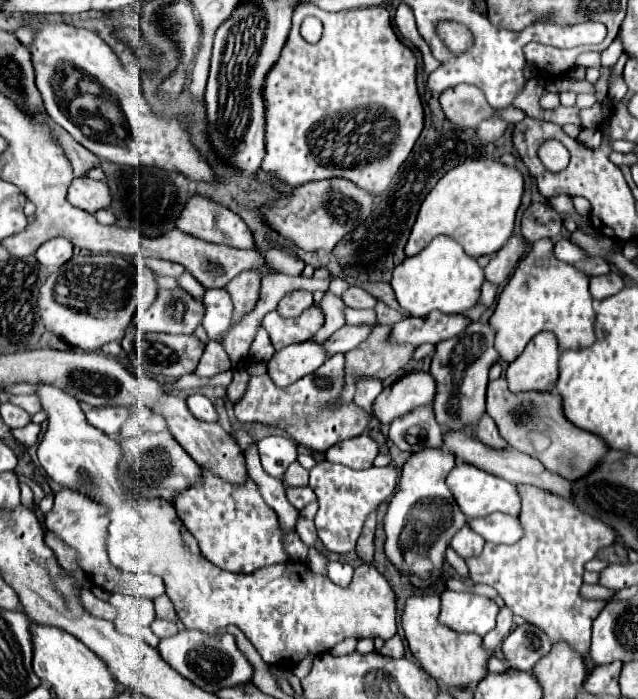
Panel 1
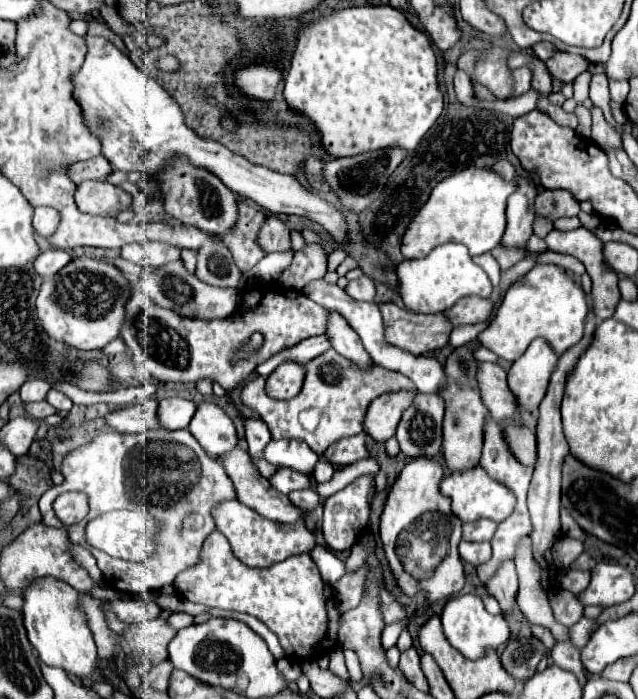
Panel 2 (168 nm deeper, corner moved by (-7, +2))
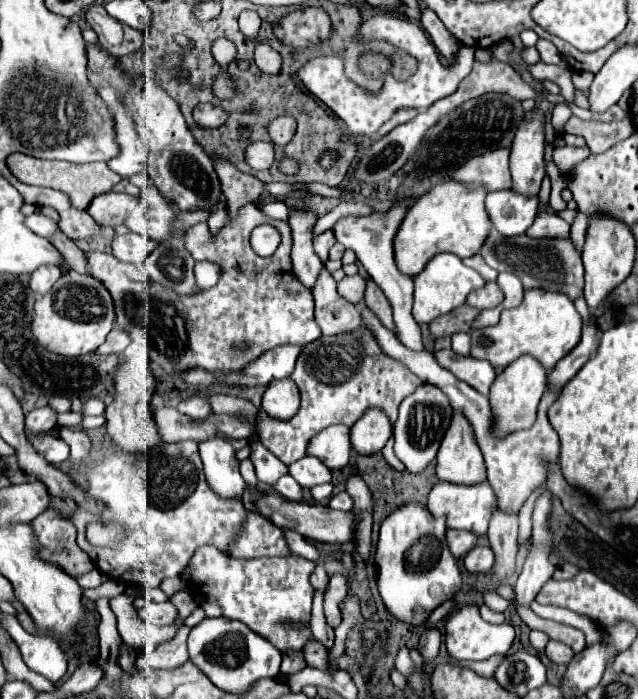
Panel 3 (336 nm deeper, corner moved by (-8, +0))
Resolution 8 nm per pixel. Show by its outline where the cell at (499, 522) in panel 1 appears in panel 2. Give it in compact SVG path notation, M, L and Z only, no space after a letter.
M476 520L476 522L470 522L470 524L462 526L462 540L484 542L484 540L492 540L494 532L496 532L496 522Z

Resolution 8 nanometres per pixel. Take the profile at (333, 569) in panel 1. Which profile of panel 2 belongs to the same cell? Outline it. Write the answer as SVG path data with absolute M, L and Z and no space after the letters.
M316 544L316 546L312 548L312 554L310 554L310 556L312 556L312 560L316 562L316 566L318 566L320 574L322 574L322 580L324 580L328 586L332 586L336 580L340 580L340 578L344 576L344 562L338 560L338 558L330 552L330 548Z

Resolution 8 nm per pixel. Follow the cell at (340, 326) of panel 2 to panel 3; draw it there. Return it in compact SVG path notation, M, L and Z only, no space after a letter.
M323 268L321 276L313 288L315 298L315 320L323 332L323 336L337 336L355 332L361 326L359 308L347 302L337 292L337 284L333 276Z

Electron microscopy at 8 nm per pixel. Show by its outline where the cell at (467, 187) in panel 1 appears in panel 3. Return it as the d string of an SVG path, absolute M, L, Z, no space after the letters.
M447 180L423 194L409 208L395 236L397 268L407 276L415 276L439 252L453 252L459 258L475 256L493 228L493 222L485 210L487 192L489 190L483 184L471 186L457 180Z

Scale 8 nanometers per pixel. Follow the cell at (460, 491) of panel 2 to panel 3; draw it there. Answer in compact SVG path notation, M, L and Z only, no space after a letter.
M437 482L433 490L429 492L427 498L427 508L431 510L433 516L445 516L447 518L447 528L455 530L471 530L479 536L485 536L489 520L497 508L497 496L491 488L491 484L479 482L473 486L463 486L463 484L451 484L451 482Z

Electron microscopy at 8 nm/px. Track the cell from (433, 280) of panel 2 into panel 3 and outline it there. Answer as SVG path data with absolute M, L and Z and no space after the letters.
M441 252L441 254L433 256L433 260L423 268L423 272L419 272L417 276L413 276L413 280L415 280L413 318L419 324L423 324L423 322L429 324L437 316L447 314L451 310L455 310L457 306L463 306L469 292L485 286L485 280L473 268L465 266L459 256L447 254L447 252Z

